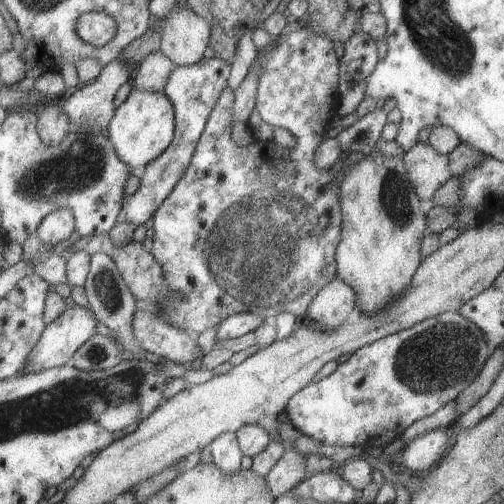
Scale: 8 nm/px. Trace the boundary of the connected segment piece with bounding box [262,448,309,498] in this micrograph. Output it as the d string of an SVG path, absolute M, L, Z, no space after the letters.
M294 448L285 449L275 466L263 477L262 482L269 488L269 494L277 498L308 475L308 471L305 470L303 453Z

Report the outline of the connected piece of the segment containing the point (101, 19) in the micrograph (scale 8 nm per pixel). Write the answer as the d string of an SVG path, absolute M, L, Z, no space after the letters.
M86 12L75 20L75 34L92 47L103 46L115 33L115 21L103 12Z

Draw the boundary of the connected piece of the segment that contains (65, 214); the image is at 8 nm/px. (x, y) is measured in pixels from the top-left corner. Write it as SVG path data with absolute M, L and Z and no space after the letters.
M58 208L42 218L36 228L36 235L42 246L54 247L69 238L74 229L71 210Z

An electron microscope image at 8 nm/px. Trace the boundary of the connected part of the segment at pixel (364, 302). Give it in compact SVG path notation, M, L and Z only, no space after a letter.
M371 152L350 159L345 176L339 185L339 206L341 210L341 238L334 250L336 277L355 293L355 304L360 314L373 316L381 312L391 300L395 300L407 286L420 265L422 257L419 243L425 235L426 206L423 205L412 189L402 158L387 158L379 152Z

